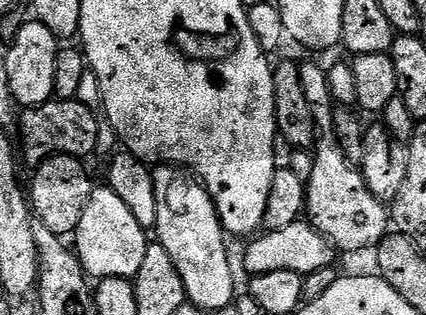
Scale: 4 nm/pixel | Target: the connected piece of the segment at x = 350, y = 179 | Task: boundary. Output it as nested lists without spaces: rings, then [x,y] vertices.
[[[305,62],[299,64],[301,74],[301,86],[305,86],[305,98],[313,110],[315,119],[315,147],[313,149],[313,174],[309,178],[307,186],[307,207],[305,209],[306,219],[312,224],[329,243],[343,252],[363,252],[374,249],[382,242],[383,237],[389,232],[389,208],[384,201],[379,200],[365,186],[365,178],[362,171],[356,165],[351,164],[345,158],[345,154],[339,149],[337,134],[333,130],[333,114],[335,108],[329,90],[329,78],[327,70],[322,69],[316,62]]]

